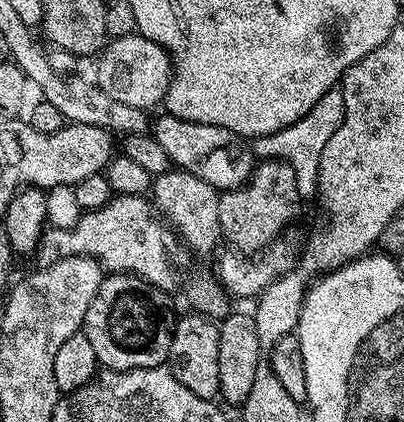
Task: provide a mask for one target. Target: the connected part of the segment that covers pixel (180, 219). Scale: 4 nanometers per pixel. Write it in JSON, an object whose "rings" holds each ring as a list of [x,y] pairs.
{"rings":[[[169,170],[155,177],[150,189],[150,199],[161,217],[174,229],[177,237],[184,240],[196,252],[208,252],[216,243],[221,243],[222,233],[218,222],[218,202],[220,192],[210,186],[210,182],[202,182],[189,172]]]}

